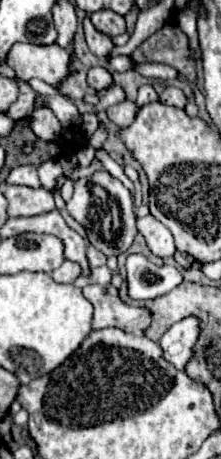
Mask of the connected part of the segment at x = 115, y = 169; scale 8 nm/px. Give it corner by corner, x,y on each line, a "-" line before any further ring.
97,149
97,157
103,161
103,165
105,165
105,169
115,177
115,179
119,179
133,195
135,195
135,185
133,185
133,181
125,175
125,171
123,171
123,167
119,165
119,163
115,163
109,155
107,155
107,151
103,151
103,149

